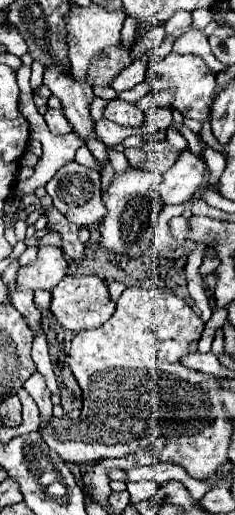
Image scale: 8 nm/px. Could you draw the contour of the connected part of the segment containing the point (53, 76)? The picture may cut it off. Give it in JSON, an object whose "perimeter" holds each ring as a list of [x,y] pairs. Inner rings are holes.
{"perimeter":[[[51,65],[49,69],[45,69],[43,83],[51,89],[55,97],[61,99],[65,117],[71,123],[73,133],[85,141],[85,145],[97,159],[97,165],[103,169],[109,161],[109,149],[105,147],[105,143],[99,143],[99,139],[95,139],[95,121],[89,111],[95,99],[91,85],[79,83],[73,77],[63,75],[59,65]]]}

